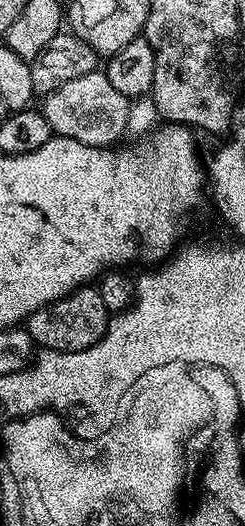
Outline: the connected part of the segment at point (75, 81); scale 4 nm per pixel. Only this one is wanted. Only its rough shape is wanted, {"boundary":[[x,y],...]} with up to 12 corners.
{"boundary":[[104,71],[71,78],[44,97],[55,136],[116,145],[130,97]]}

